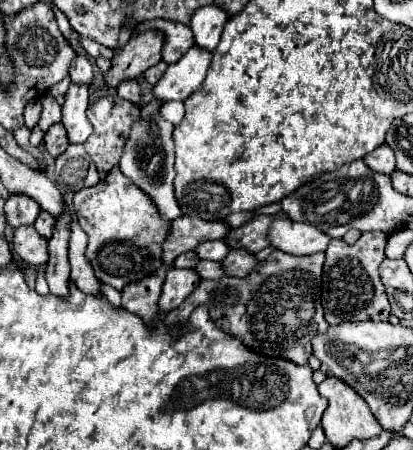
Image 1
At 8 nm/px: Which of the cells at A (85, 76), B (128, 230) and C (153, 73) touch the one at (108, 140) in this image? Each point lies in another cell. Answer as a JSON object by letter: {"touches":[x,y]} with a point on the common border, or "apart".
{"A":"apart","B":{"touches":[108,172]},"C":"apart"}

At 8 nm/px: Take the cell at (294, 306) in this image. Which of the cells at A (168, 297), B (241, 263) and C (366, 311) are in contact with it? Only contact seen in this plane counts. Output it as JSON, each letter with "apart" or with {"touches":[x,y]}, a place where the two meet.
{"A":{"touches":[186,298]},"B":{"touches":[243,276]},"C":{"touches":[320,291]}}

